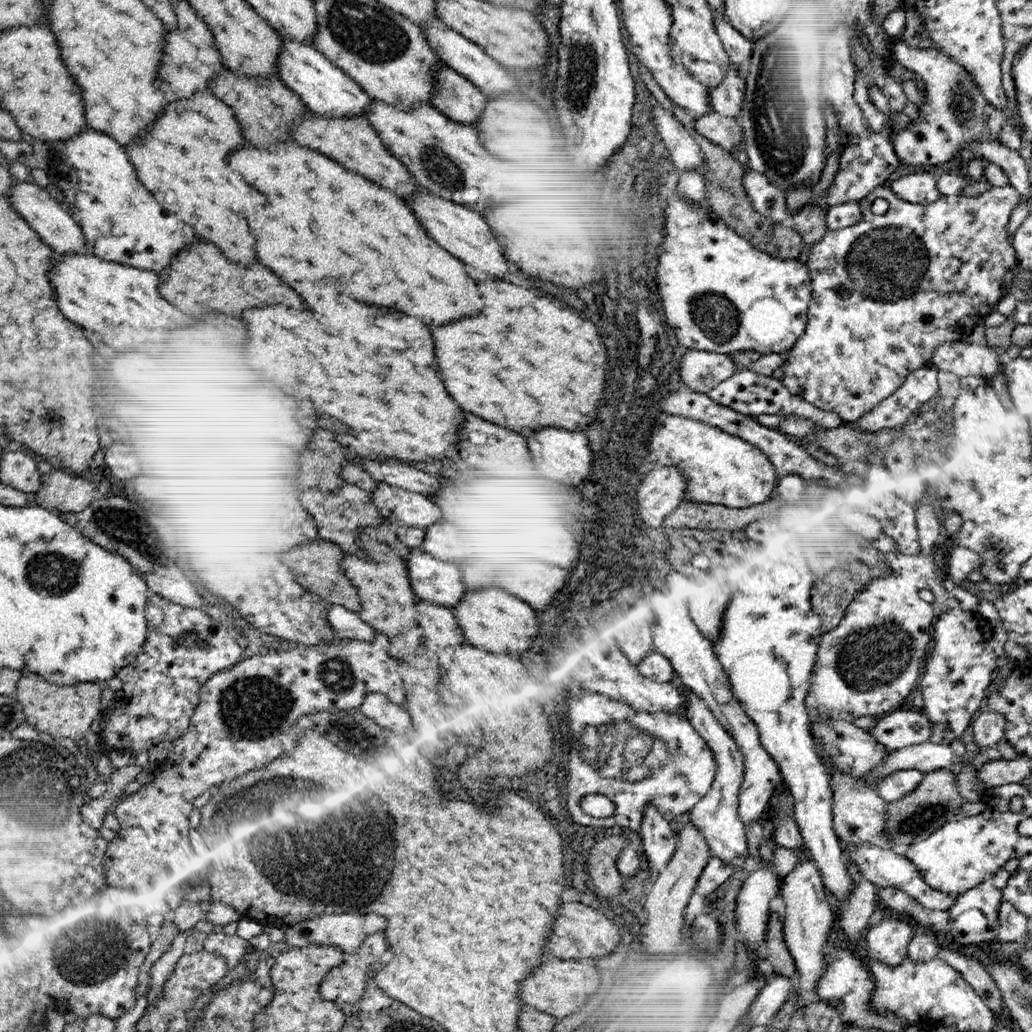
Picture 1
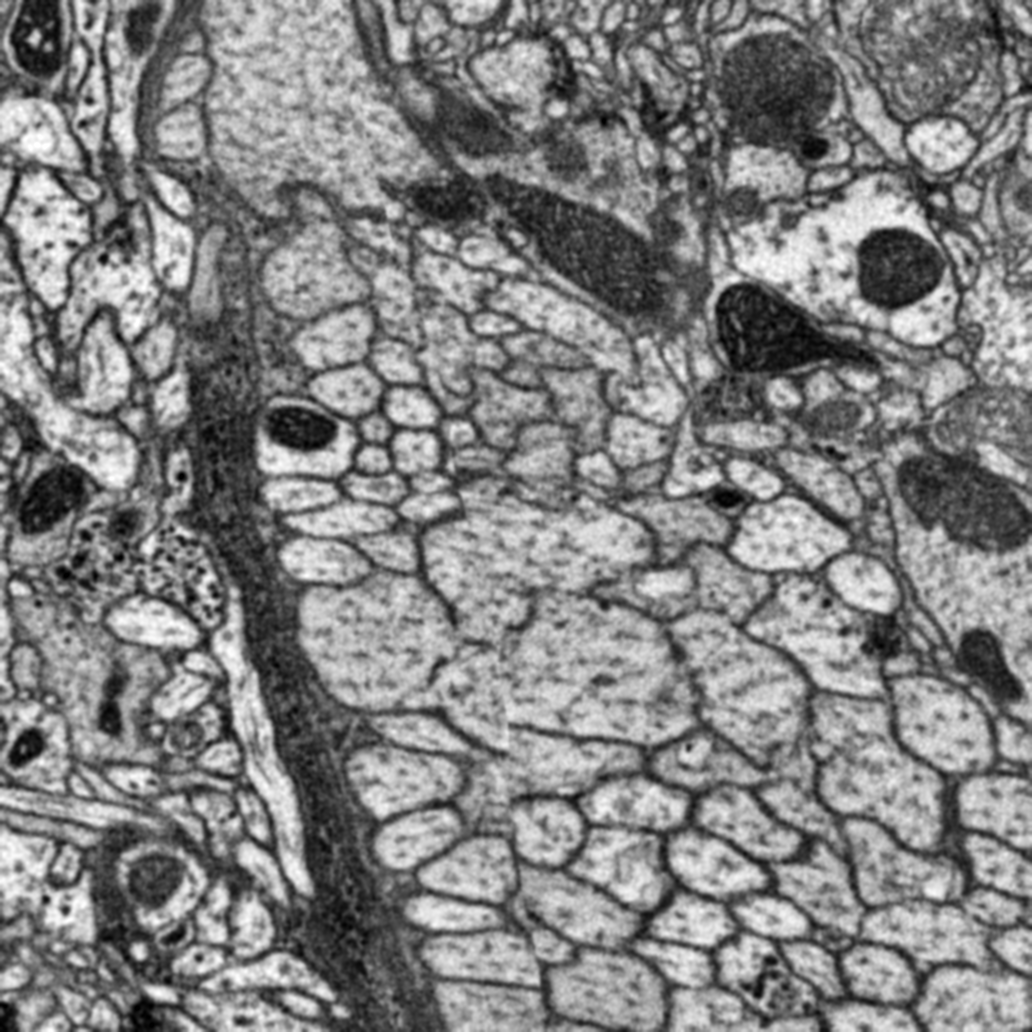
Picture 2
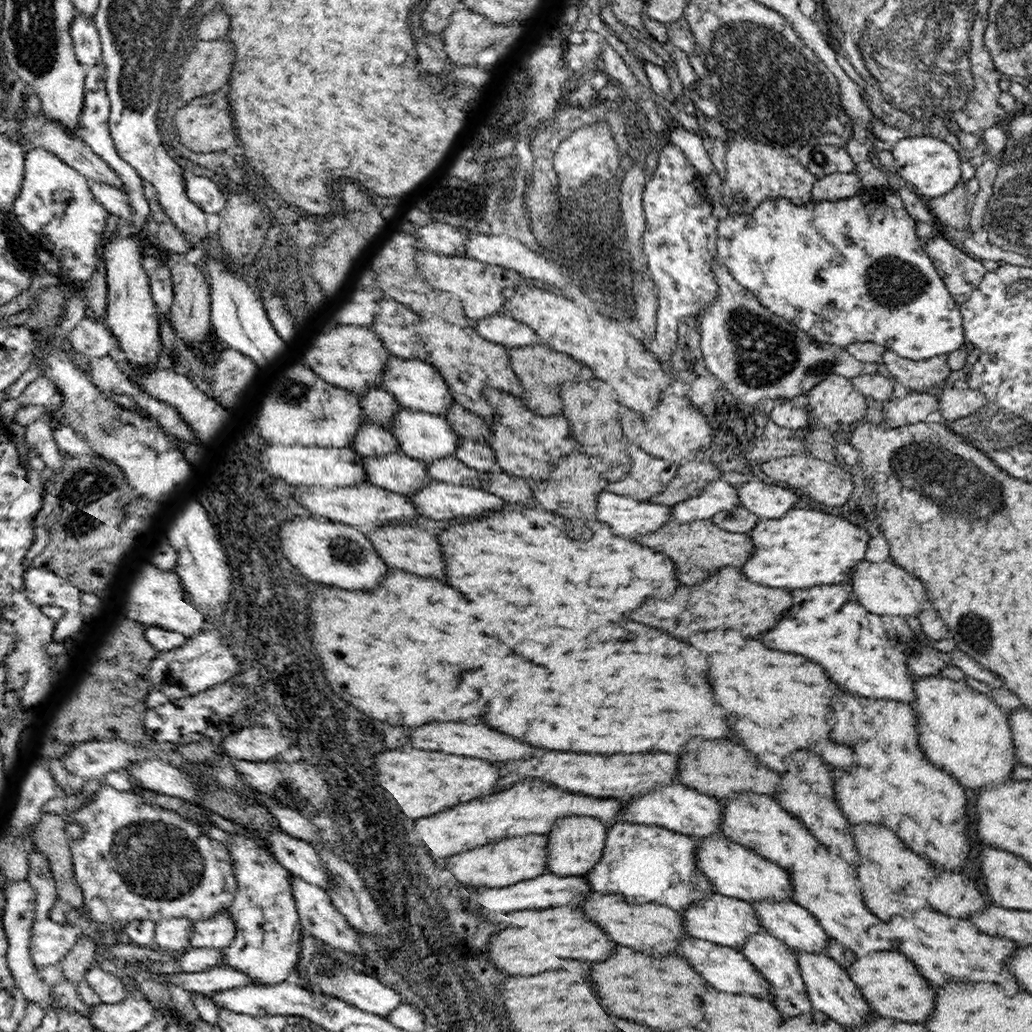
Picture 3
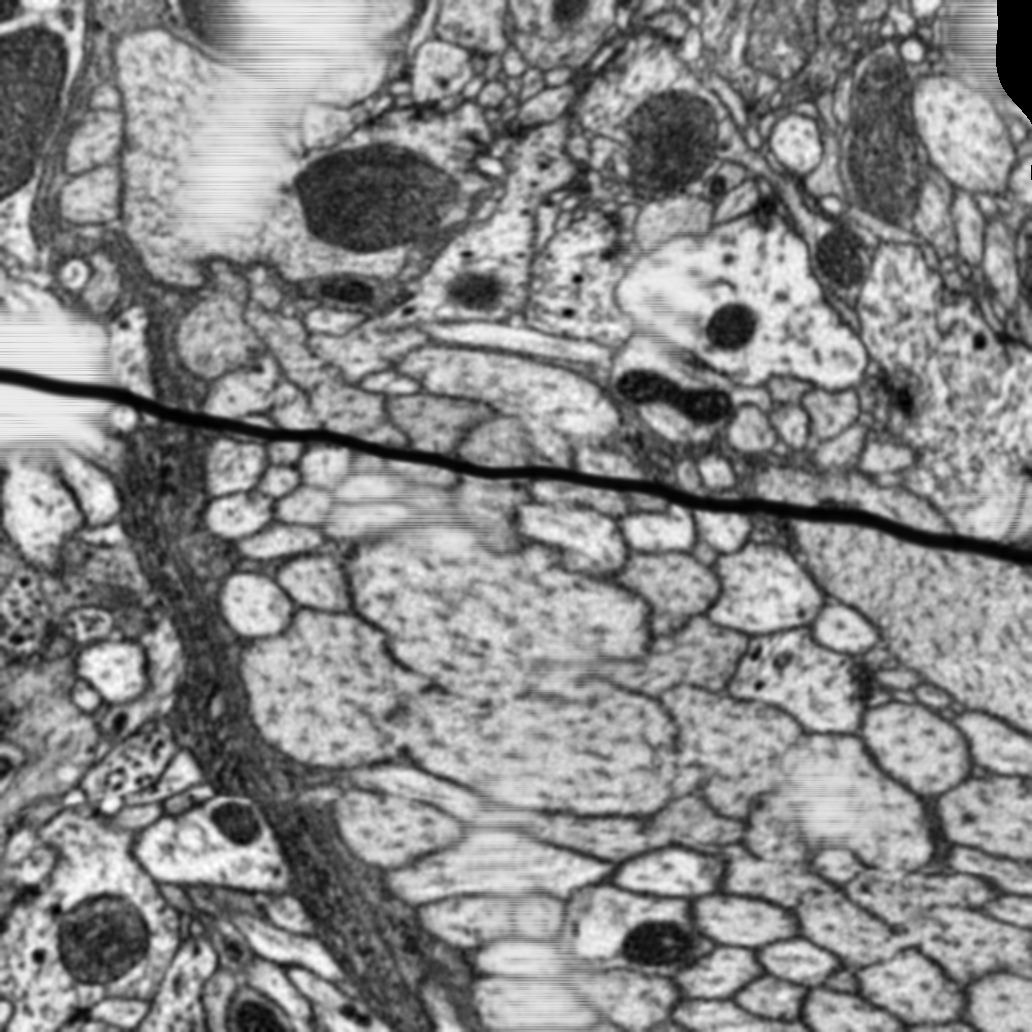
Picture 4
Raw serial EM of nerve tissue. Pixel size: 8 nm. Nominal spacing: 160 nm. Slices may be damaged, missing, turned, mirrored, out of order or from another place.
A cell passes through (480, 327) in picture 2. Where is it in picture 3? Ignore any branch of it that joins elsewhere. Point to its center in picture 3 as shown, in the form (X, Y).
(504, 331)

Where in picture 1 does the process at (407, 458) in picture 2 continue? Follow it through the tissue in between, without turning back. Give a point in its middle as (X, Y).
(444, 540)

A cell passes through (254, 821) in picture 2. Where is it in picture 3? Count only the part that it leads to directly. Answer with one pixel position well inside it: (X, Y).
(296, 855)

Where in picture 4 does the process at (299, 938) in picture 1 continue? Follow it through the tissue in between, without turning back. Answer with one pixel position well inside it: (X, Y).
(322, 127)

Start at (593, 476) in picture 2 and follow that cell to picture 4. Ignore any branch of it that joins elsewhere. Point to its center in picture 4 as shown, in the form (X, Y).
(585, 540)

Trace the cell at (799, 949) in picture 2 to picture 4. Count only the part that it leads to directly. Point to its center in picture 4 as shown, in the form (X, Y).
(843, 1019)

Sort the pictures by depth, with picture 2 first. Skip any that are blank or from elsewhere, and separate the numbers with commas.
2, 3, 4, 1

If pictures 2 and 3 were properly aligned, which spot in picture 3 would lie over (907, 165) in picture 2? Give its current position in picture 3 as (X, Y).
(898, 188)

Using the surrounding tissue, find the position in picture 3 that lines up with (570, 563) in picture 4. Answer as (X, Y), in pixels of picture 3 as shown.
(646, 540)

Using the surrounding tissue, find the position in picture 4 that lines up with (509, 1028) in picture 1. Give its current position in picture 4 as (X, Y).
(155, 80)

